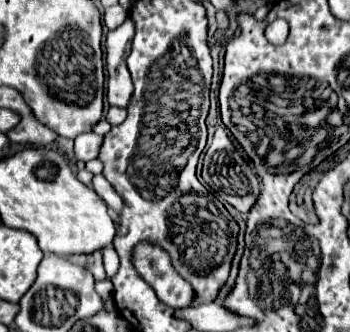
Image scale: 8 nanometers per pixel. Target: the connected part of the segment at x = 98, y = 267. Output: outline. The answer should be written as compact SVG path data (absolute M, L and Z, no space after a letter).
M93 251L91 255L71 255L71 257L67 257L67 259L69 259L71 263L75 263L75 265L85 267L87 271L91 271L93 277L95 277L95 281L107 279L105 269L103 269L103 261L101 261L101 251Z

